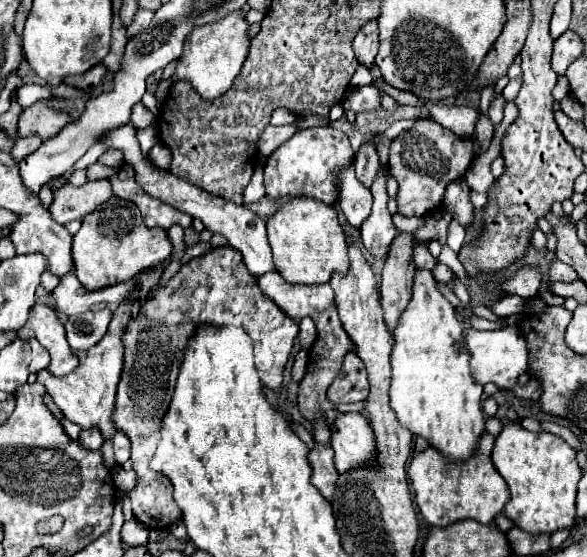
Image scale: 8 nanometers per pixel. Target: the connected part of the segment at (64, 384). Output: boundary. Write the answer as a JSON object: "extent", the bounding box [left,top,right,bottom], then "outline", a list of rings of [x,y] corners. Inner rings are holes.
{"extent":[38,291,138,439],"outline":[[[138,291],[134,293],[132,299],[128,299],[124,305],[120,305],[114,313],[114,319],[102,337],[98,345],[78,351],[80,365],[64,375],[64,377],[54,377],[46,369],[38,371],[38,381],[48,389],[48,395],[54,399],[54,403],[60,407],[66,419],[76,423],[80,429],[98,429],[104,439],[112,439],[116,429],[112,425],[112,413],[114,413],[114,399],[116,399],[116,385],[120,379],[122,363],[124,363],[124,345],[122,345],[122,333],[124,327],[130,321],[130,309],[134,305],[134,299],[138,297]]]}

